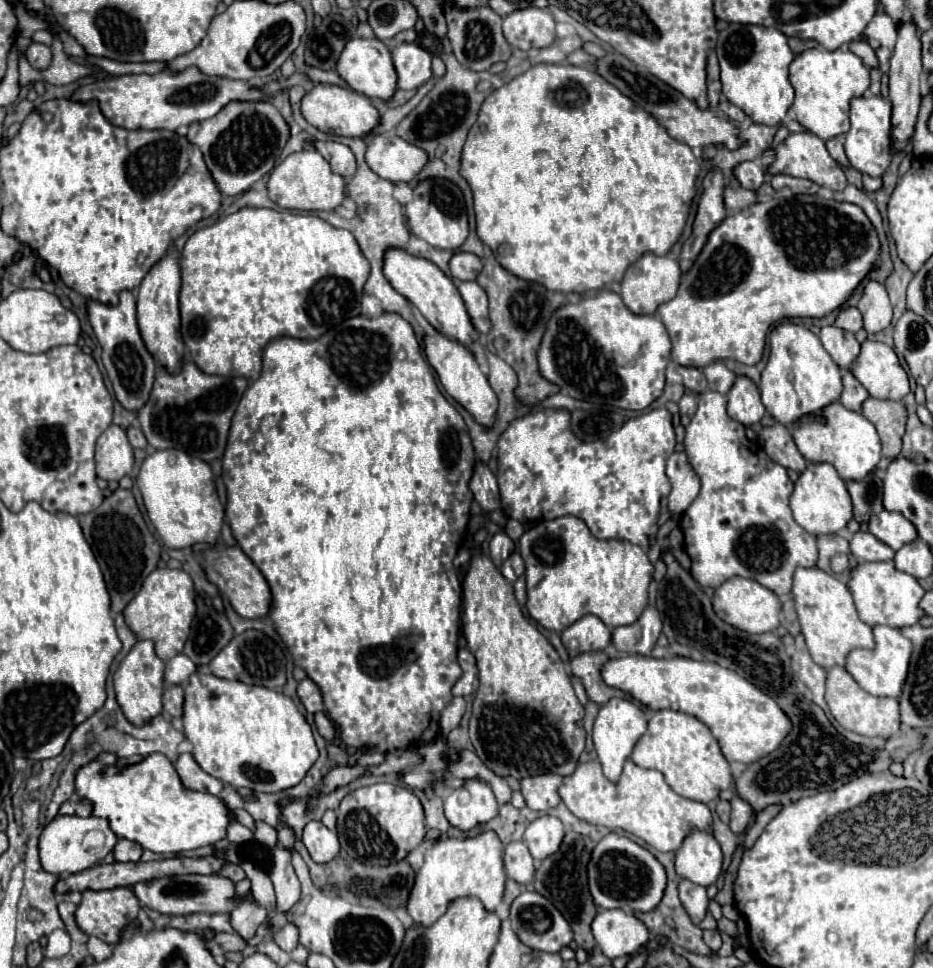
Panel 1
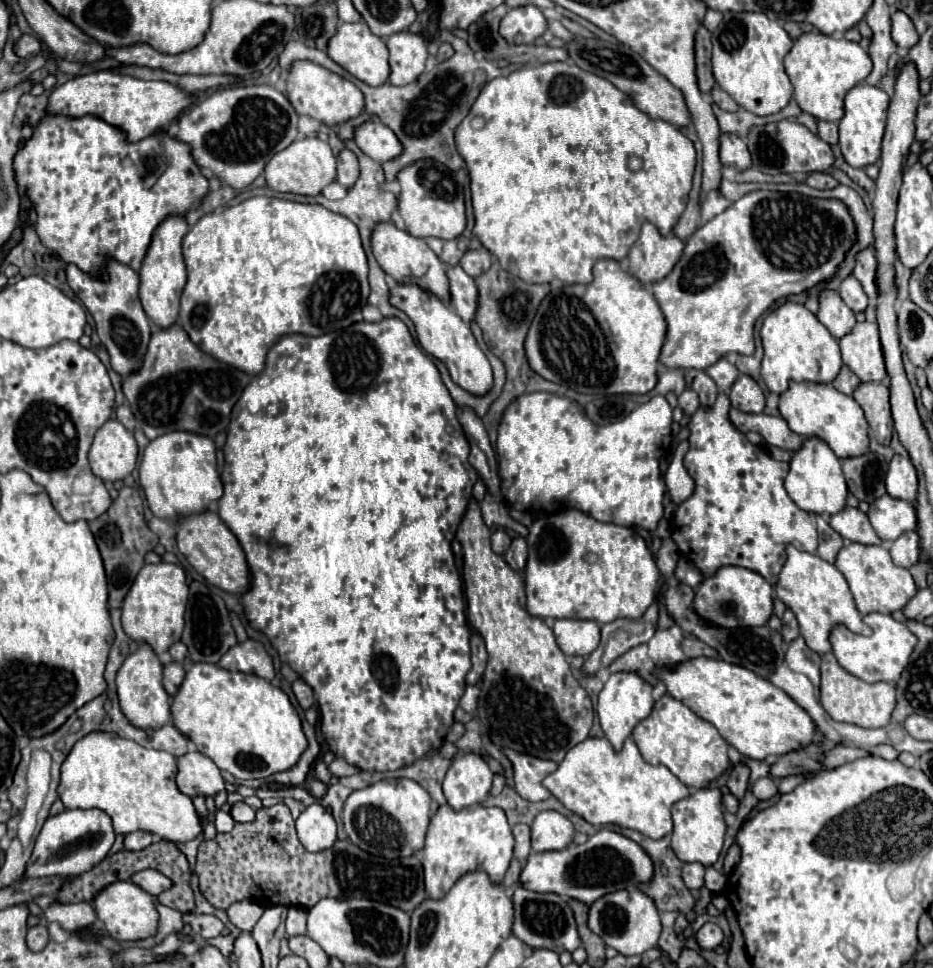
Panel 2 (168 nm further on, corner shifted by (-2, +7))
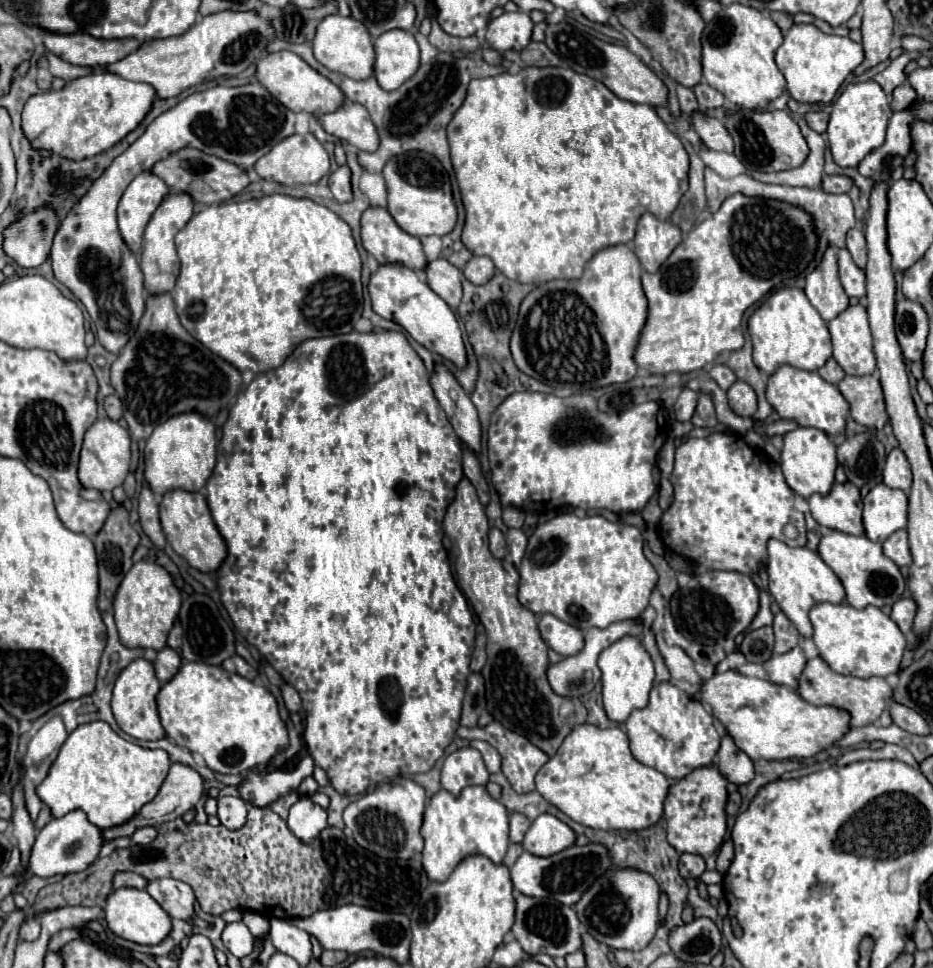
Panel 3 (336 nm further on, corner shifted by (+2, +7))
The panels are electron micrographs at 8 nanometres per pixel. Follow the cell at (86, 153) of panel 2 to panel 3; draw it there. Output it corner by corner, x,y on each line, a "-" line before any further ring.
149,171
139,173
125,189
117,207
117,217
121,237
133,253
139,253
145,225
167,193
167,185

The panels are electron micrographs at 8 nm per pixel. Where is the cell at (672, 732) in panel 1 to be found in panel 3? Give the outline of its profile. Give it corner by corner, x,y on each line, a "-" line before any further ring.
669,681
653,685
647,707
635,709
625,725
633,757
643,765
661,771
669,779
683,779
697,767
713,765
721,741
713,715
705,705

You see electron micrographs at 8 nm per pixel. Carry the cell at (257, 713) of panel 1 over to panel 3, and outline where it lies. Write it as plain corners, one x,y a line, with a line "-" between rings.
203,661
183,663
157,693
157,709
167,737
191,753
203,755
207,767
215,773
245,773
267,763
279,749
287,747
287,729
279,717
275,697
265,687
255,685
237,673
227,673
221,666

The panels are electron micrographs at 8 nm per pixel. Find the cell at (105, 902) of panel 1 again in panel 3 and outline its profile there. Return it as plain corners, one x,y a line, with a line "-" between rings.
115,889
109,897
107,897
107,905
105,905
105,919
109,929
127,939
127,941
135,941
139,945
159,945
173,929
171,925
171,917
169,913
147,893
141,889

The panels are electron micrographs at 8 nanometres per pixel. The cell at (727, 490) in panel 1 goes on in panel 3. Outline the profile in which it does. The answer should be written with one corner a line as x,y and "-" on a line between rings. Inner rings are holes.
723,431
723,433
711,433
703,439
687,439
677,451
675,451
675,467
673,467
673,473
671,473
671,485
673,485
673,501
669,505
667,511
663,511
663,517
661,517
661,523
659,523
659,537
663,539
665,547
669,551
675,551
675,553
681,553
685,555
687,559
693,559
693,563
699,565
699,571
711,571
711,569
725,569
725,571
739,571
739,573
745,573
745,575
751,575
755,577
759,573
759,569
763,565
767,565
767,541
769,539
779,539
791,547
803,547
805,545
805,535
807,535
807,529
805,529
805,519
803,519
803,513
797,513
793,509
793,503
795,503
795,497
793,497
793,491
791,487
785,483
785,477
781,473
781,467
779,463
771,461
767,455
763,453
757,453
755,449
751,449
743,437
735,435
735,433
729,433
729,431
-
787,523
793,523
799,531
797,539
787,539
783,537
783,527
-
707,549
711,549
713,557
707,557
707,559
713,559
713,561
703,561
705,557
701,553
707,553

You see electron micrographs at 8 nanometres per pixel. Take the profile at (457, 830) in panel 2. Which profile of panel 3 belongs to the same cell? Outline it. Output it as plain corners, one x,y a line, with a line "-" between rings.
469,785
459,795
439,789
425,809
421,835
425,839
423,867
429,879
445,881
463,857
485,855
495,863
503,861
509,845
509,813
483,785

